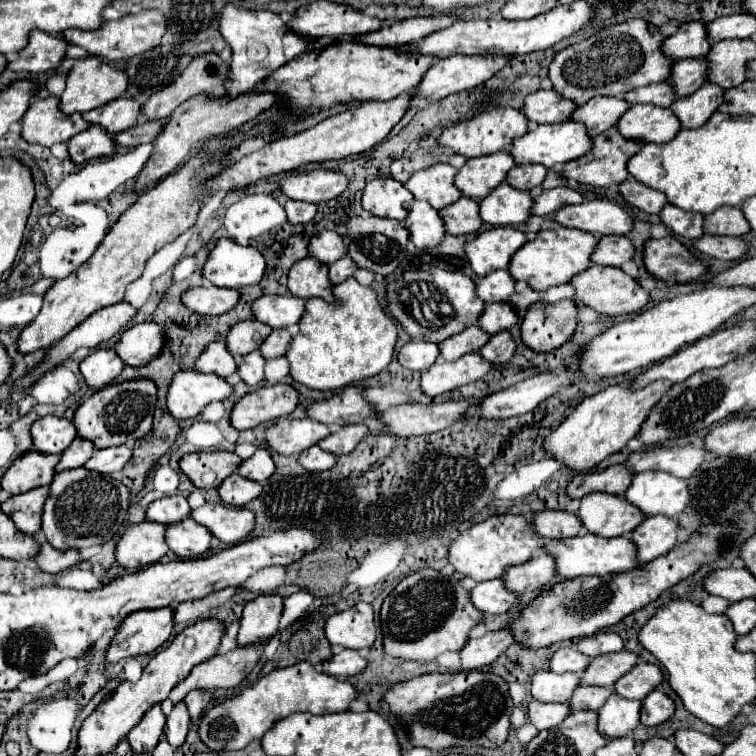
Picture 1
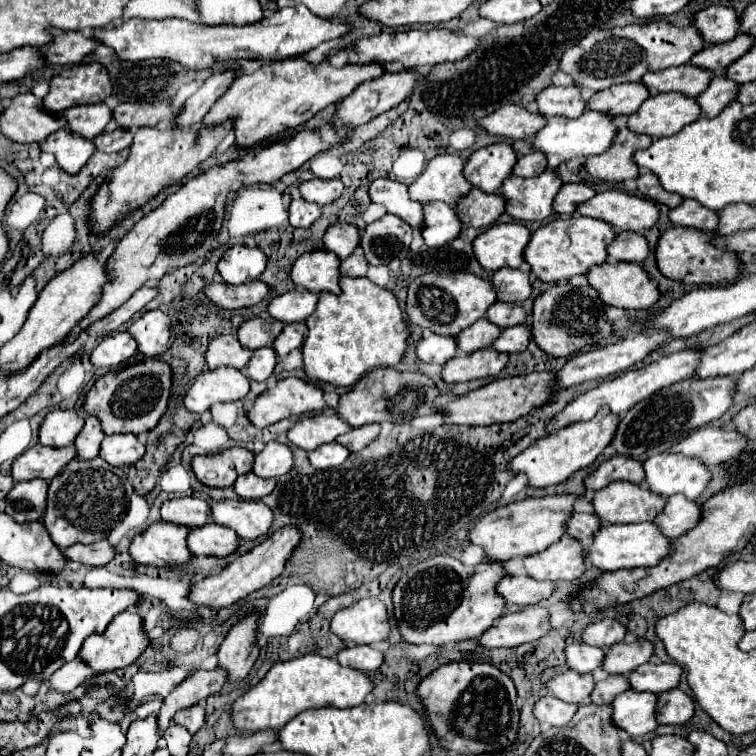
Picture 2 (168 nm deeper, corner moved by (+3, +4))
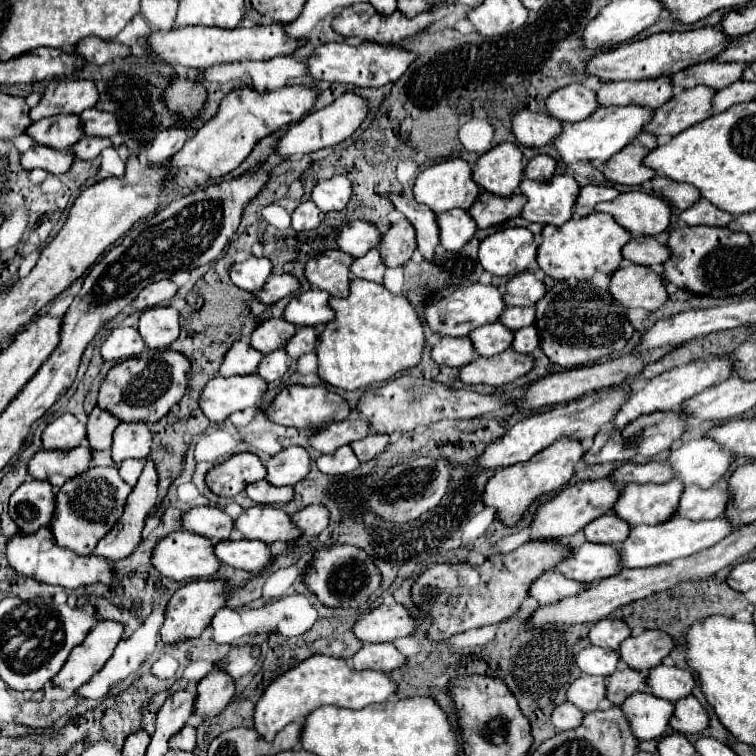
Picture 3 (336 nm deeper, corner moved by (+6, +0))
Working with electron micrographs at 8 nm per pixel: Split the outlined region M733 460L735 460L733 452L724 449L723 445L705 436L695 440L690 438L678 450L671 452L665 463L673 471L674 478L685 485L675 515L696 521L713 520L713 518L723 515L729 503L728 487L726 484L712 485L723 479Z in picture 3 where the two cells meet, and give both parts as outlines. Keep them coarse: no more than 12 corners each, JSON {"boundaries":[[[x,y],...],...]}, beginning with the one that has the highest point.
{"boundaries":[[[704,436],[665,463],[685,487],[723,479],[733,452]],[[726,484],[685,487],[675,515],[713,520],[729,503]]]}

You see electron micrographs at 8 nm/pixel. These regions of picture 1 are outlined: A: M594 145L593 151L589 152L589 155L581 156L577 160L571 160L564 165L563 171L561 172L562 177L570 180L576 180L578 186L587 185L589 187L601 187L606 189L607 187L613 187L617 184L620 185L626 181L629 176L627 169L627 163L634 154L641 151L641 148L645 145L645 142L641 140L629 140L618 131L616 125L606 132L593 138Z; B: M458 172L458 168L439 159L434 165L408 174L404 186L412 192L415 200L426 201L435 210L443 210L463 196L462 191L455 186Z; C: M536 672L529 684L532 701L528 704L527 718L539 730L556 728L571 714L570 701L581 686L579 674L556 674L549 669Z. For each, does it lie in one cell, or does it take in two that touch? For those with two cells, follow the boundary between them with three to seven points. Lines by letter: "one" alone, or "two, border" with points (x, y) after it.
A: one
B: one
C: two, border (532, 699), (544, 702), (566, 703)

